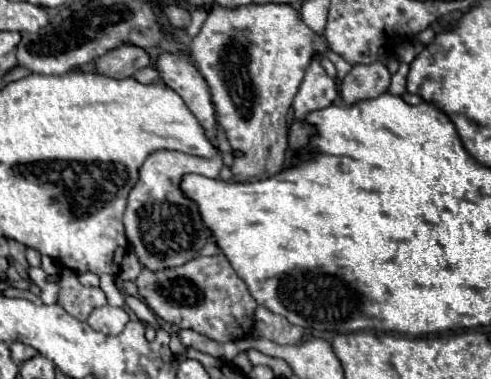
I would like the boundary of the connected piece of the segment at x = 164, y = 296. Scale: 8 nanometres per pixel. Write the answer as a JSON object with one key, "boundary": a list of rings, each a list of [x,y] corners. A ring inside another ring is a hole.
{"boundary":[[[223,254],[197,256],[197,260],[191,260],[181,268],[169,268],[169,272],[145,272],[143,268],[135,284],[139,288],[139,296],[159,318],[177,324],[179,328],[195,330],[209,340],[241,340],[253,326],[257,302]]]}

